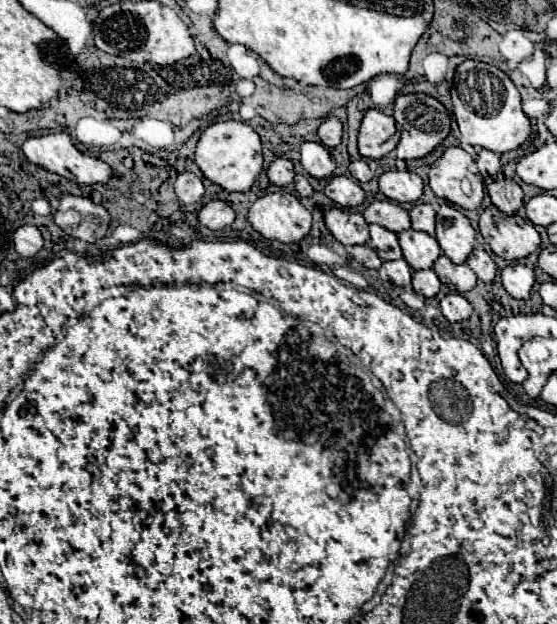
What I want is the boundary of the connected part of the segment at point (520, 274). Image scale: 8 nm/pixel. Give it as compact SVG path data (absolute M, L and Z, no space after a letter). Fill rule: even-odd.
M517 262L517 264L503 268L501 280L503 280L503 288L507 290L507 294L511 294L513 298L525 300L531 296L531 288L535 284L535 272L523 262Z

